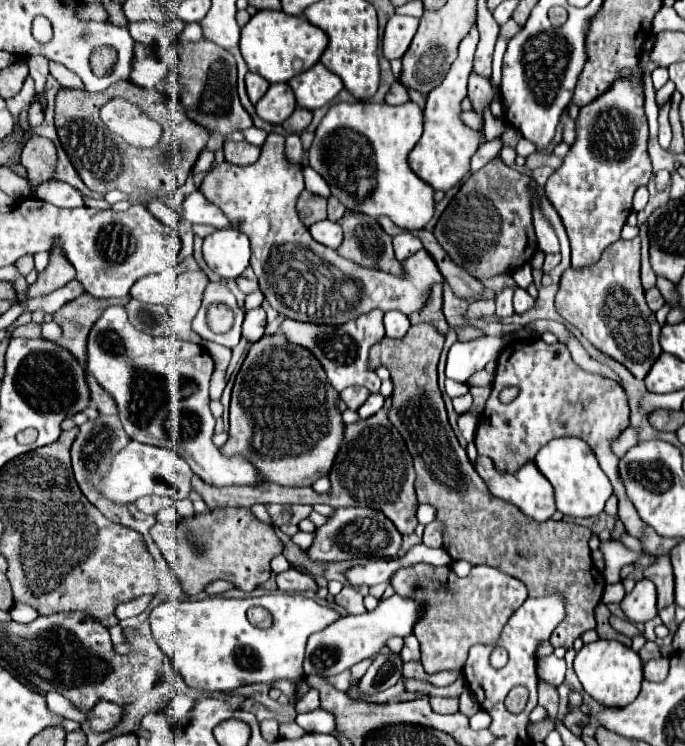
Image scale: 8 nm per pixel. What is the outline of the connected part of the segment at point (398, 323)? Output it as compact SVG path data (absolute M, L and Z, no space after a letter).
M387 312L385 314L385 336L387 338L403 338L403 334L407 334L409 330L409 318L403 316L401 312Z

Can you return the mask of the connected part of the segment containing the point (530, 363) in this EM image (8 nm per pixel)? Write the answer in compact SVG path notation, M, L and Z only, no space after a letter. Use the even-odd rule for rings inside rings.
M541 338L539 340L519 340L519 342L511 344L509 348L501 350L501 354L497 358L497 372L495 372L495 380L493 380L493 392L489 396L489 402L487 402L483 414L479 416L479 428L477 428L477 434L475 434L475 446L477 446L477 452L481 456L491 456L499 470L503 470L503 472L515 472L519 466L527 464L527 460L531 462L537 456L537 452L547 442L551 442L553 438L577 436L577 438L585 440L591 446L591 450L597 454L599 466L607 474L607 478L611 480L613 494L619 498L619 520L625 524L625 528L627 528L627 532L631 536L641 538L641 530L643 530L645 524L639 518L633 502L627 500L625 486L623 486L623 482L619 478L619 458L615 458L615 454L611 454L611 448L609 448L609 444L627 426L629 426L627 398L625 398L623 388L615 380L609 380L605 376L581 370L571 360L569 350L561 342L545 344ZM507 386L517 386L519 388L519 396L513 402L503 404L499 400L499 394Z

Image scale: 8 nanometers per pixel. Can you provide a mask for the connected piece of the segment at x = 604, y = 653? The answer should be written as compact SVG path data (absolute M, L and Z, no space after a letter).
M597 640L597 642L585 644L575 656L575 674L579 676L583 690L603 706L621 708L631 704L637 698L643 682L641 666L643 662L639 654L617 640Z

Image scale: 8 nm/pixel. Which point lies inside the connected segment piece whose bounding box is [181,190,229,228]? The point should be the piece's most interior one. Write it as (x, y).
(197, 209)

